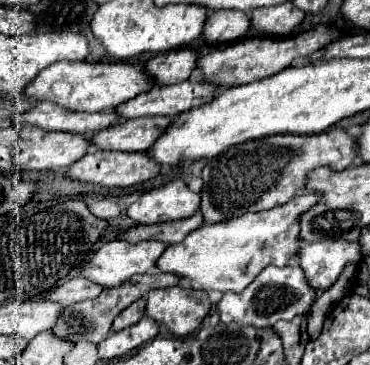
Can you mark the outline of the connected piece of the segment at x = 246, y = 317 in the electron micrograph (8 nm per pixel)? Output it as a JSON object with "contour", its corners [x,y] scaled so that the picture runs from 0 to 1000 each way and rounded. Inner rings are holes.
{"contour":[[[716,732],[651,803],[608,803],[592,825],[592,863],[603,885],[657,885],[689,896],[732,896],[759,874],[792,874],[797,863],[824,863],[851,825],[851,797],[835,786],[814,732]]]}

